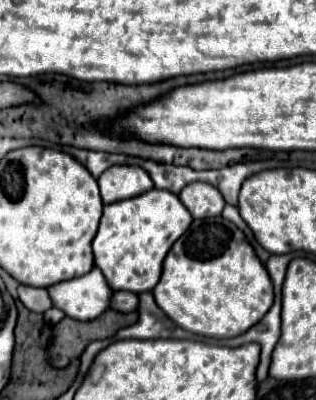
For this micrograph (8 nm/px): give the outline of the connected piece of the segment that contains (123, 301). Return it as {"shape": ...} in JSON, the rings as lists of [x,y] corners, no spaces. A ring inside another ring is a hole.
{"shape":[[[116,291],[112,295],[110,307],[120,311],[120,313],[130,313],[130,311],[134,311],[138,307],[138,295],[130,293],[130,291]]]}

